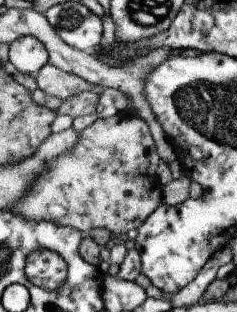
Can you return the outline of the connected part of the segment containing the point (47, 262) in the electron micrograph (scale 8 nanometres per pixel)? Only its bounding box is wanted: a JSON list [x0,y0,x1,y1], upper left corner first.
[26,250,69,291]

